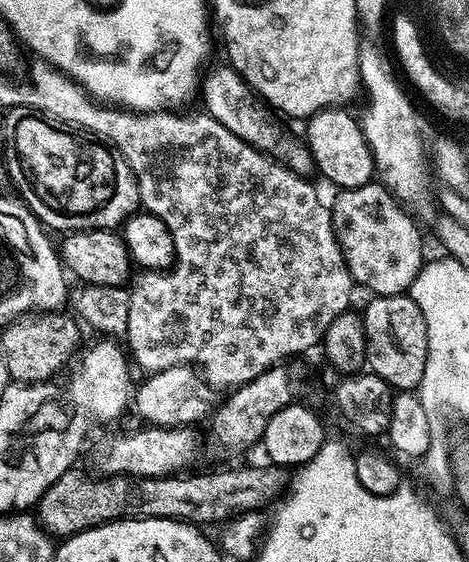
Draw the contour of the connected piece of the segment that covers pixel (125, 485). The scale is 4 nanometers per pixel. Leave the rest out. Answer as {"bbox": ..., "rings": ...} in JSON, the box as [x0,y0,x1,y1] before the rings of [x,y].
{"bbox":[37,463,289,539],"rings":[[[270,463],[264,466],[264,469],[259,465],[251,465],[248,469],[223,469],[220,473],[201,473],[193,477],[187,477],[191,475],[169,477],[104,477],[99,475],[94,478],[96,481],[82,477],[78,471],[72,471],[61,475],[61,479],[57,479],[57,483],[53,483],[49,491],[45,491],[45,495],[39,500],[37,506],[37,520],[55,539],[66,539],[72,537],[74,533],[80,533],[110,521],[121,521],[125,517],[160,517],[174,521],[189,521],[200,527],[208,527],[207,525],[213,524],[214,521],[226,523],[243,513],[262,510],[262,505],[266,501],[273,500],[274,502],[288,488],[289,473],[284,466]]]}

